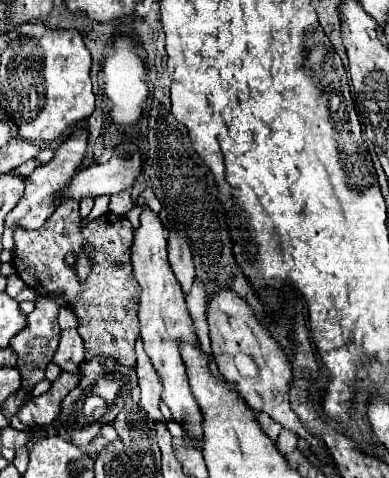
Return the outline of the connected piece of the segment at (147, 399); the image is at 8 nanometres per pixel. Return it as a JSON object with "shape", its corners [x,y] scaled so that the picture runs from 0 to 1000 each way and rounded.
{"shape":[[[352,711],[352,795],[357,795],[357,812],[362,812],[362,837],[357,849],[383,866],[383,874],[393,879],[419,879],[419,866],[409,858],[409,837],[414,837],[414,791],[404,791],[404,782],[393,782],[393,770],[383,766],[383,749],[362,724],[362,711]]]}

